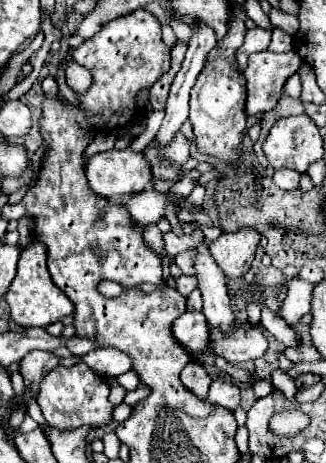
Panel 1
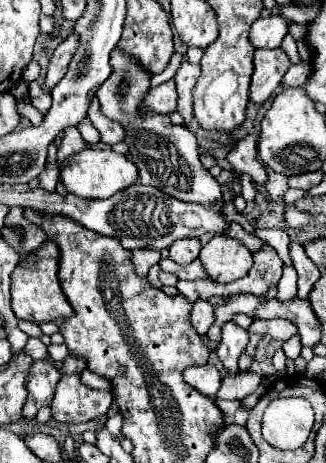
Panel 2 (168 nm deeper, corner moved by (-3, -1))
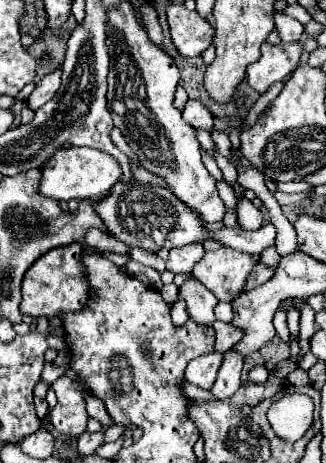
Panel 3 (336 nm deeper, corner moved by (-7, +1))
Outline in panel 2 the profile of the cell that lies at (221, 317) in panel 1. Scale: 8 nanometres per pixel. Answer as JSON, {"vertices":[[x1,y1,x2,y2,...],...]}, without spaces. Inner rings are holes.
{"vertices":[[226,322,222,328,222,340,216,348,216,354,224,364,228,376,234,376,238,372,238,358,242,356,246,344,248,344,248,332,236,326,234,322]]}

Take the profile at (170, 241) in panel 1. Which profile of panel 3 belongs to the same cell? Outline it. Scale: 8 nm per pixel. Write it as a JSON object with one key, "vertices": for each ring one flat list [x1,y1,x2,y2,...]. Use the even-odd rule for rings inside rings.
{"vertices":[[192,244,192,246,182,246,176,250,170,250,170,258,166,262,166,268,172,270,174,274,180,272,190,272,192,266,204,256,202,244]]}

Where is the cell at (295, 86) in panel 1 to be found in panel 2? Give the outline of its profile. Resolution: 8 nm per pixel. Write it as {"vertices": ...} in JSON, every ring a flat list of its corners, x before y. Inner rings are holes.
{"vertices":[[308,62,292,64,288,68,288,72,284,74,284,78,282,78,282,86,284,88,288,88,288,86,304,86,306,80,308,80,308,74,310,74,310,64]]}

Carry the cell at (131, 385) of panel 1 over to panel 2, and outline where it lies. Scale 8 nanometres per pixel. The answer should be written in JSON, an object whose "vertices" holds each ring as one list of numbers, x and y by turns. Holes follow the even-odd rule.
{"vertices":[[82,370,80,372,80,380,84,380,88,386,92,388,100,388,100,390,110,390,110,382,104,378,104,376,98,376,90,370]]}

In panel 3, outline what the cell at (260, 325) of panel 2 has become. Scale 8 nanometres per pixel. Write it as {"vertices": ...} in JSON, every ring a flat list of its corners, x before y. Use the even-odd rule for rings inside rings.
{"vertices":[[216,320,212,324,212,328,216,332,216,350,218,352,228,352,230,348,234,348,242,340,242,330,238,330,232,324,224,324,224,322]]}

